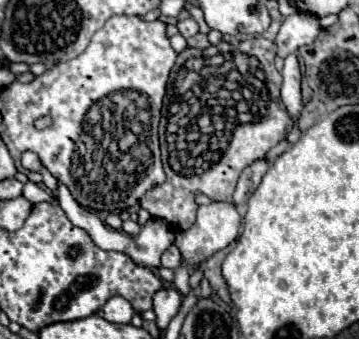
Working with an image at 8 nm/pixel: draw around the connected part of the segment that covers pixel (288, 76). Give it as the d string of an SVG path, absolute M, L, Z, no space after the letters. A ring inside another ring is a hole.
M289 54L285 58L285 66L281 70L281 76L283 76L283 86L281 86L281 100L285 102L289 114L293 116L295 125L293 130L287 138L291 144L294 144L299 140L299 129L296 124L297 116L303 108L303 102L301 102L301 72L299 72L299 62L297 62L297 56L295 54Z

